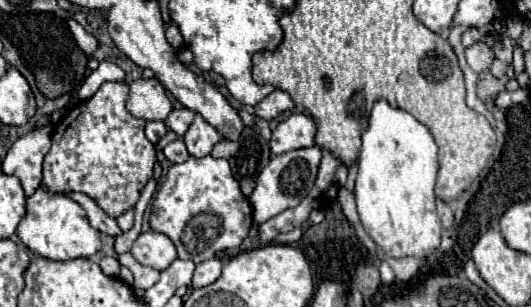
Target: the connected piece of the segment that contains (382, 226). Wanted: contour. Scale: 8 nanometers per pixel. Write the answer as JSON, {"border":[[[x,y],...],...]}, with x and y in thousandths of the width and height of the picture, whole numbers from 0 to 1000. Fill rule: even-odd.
{"border":[[[729,326],[706,332],[695,384],[695,417],[684,430],[684,476],[676,495],[676,560],[669,593],[672,691],[687,756],[706,782],[706,795],[736,840],[800,840],[819,821],[831,795],[831,717],[819,684],[819,580],[823,580],[823,469],[812,430],[770,365],[733,345]]]}

